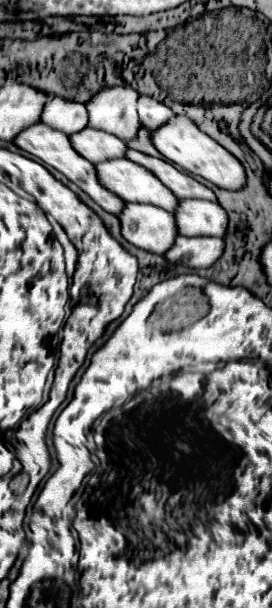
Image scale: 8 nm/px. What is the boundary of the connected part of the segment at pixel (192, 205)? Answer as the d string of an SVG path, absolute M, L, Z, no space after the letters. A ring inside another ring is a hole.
M180 200L180 208L174 212L176 222L180 224L182 236L220 236L228 234L228 214L218 202L208 200Z

